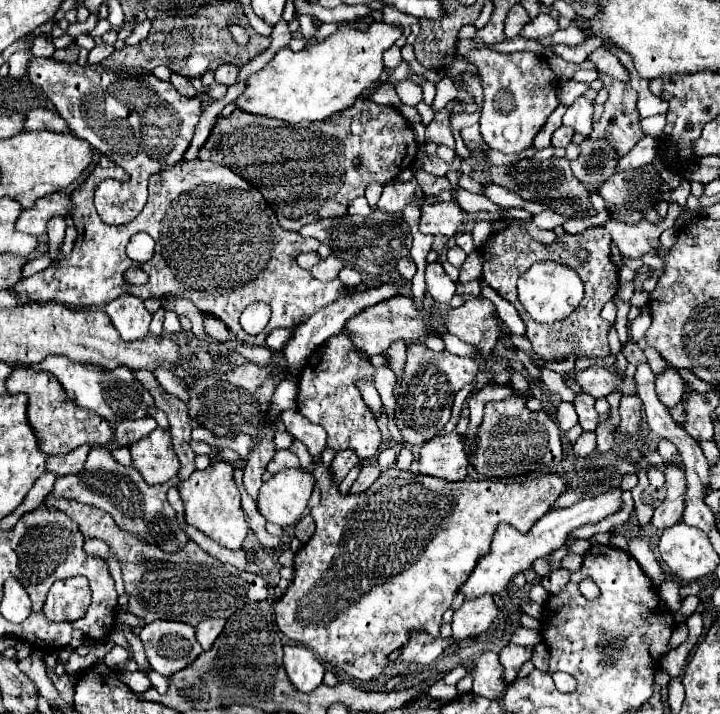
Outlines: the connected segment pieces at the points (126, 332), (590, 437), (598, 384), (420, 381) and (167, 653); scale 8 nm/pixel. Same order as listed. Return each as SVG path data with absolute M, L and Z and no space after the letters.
M120 294L106 306L114 328L123 340L134 341L144 337L149 329L152 314L146 310L144 300L134 294Z
M582 434L572 446L572 454L576 458L586 458L594 452L594 448L596 448L596 434Z
M592 366L584 372L568 372L568 378L576 380L586 394L592 394L594 398L602 398L608 396L610 392L620 392L622 396L630 396L636 394L636 386L634 386L634 378L628 376L616 376L614 372L610 372L608 368L598 368Z
M422 342L408 344L408 360L402 378L396 380L398 400L394 408L394 422L400 428L404 444L422 446L432 436L436 436L450 420L454 394L462 390L466 384L470 384L476 374L478 364L468 356L454 356L446 350L442 354L434 354Z
M158 620L146 624L140 632L140 640L150 666L162 676L170 676L176 670L186 668L202 652L202 646L196 642L194 628L182 622Z

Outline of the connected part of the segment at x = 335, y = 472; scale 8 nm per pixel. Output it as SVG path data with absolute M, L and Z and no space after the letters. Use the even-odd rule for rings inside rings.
M342 450L334 456L332 464L330 464L330 474L332 474L332 482L340 484L344 480L344 476L350 472L350 468L354 468L360 460L354 458L354 450Z

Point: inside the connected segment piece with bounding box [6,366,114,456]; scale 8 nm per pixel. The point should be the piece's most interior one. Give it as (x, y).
(61, 426)

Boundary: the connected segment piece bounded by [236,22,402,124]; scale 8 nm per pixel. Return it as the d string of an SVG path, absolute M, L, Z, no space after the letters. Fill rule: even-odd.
M348 22L324 42L314 42L302 52L282 48L260 72L250 74L244 94L236 100L236 108L288 124L326 120L362 98L362 90L380 82L378 78L384 70L382 54L394 46L400 36L402 30L394 24L372 22L366 32L360 32L354 22Z

